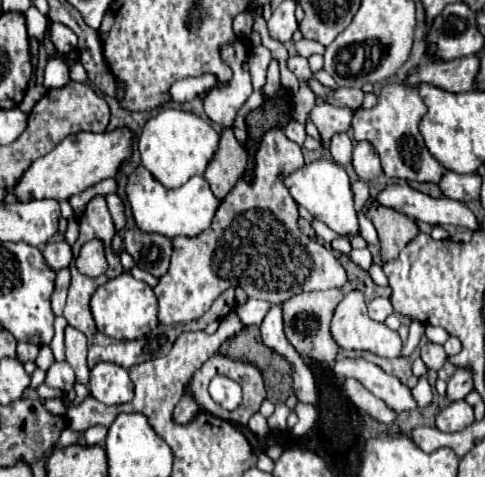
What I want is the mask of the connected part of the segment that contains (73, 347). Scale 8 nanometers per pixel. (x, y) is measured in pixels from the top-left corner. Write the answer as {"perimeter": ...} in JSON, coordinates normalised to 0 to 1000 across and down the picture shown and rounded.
{"perimeter":[[[136,683],[136,759],[153,771],[157,797],[169,805],[181,805],[181,767],[177,767],[177,709],[165,700],[165,692]]]}

